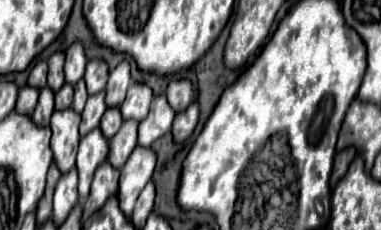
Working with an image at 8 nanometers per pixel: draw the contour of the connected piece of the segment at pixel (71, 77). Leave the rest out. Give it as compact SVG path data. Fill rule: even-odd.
M74 42L68 50L66 50L66 64L64 64L64 74L66 74L66 82L68 84L76 84L82 76L84 76L84 66L86 66L88 58L84 54L84 46L82 42Z

